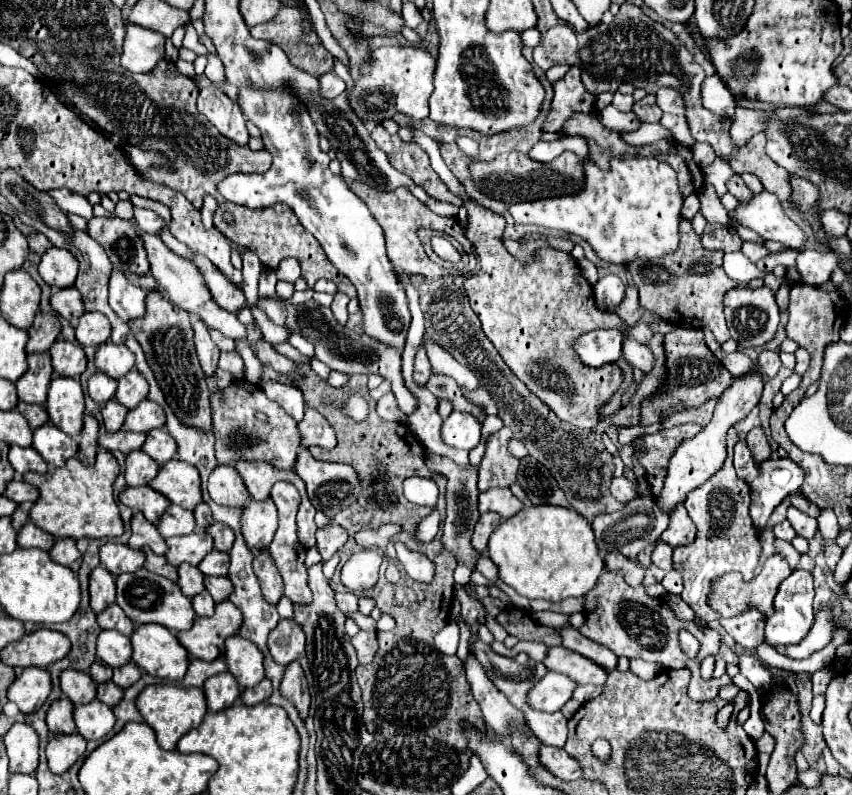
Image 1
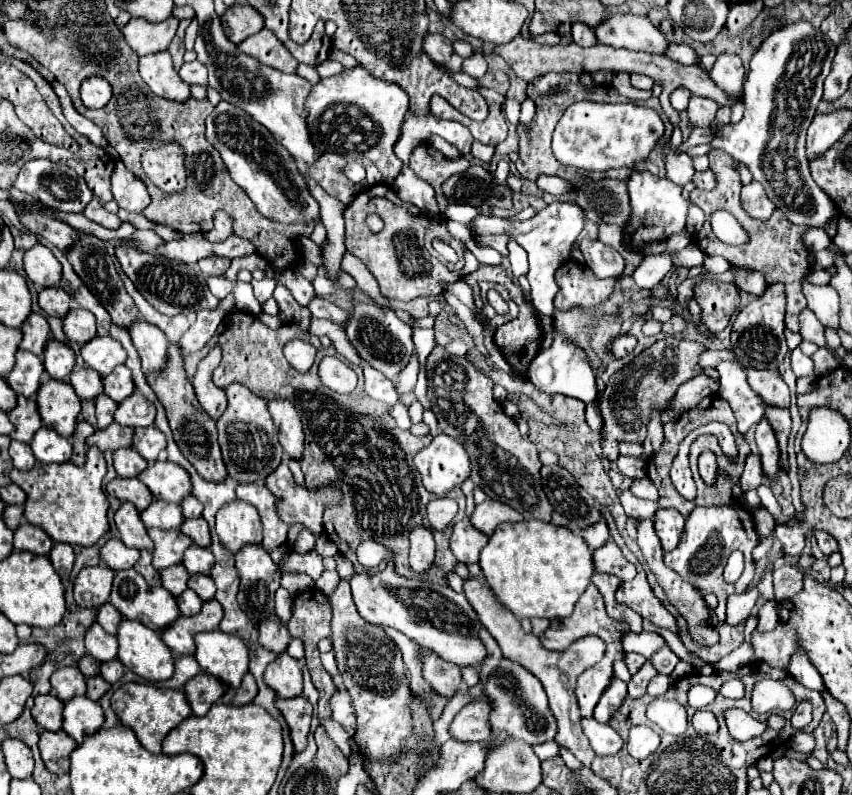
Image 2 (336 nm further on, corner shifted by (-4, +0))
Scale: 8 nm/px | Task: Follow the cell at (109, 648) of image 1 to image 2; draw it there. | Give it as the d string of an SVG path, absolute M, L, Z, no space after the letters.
M93 622L93 626L85 634L85 648L87 654L97 658L99 662L117 658L117 638L107 634L97 622Z

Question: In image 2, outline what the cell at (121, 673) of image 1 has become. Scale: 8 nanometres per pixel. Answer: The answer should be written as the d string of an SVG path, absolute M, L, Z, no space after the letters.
M109 660L109 662L103 662L101 668L99 668L99 674L109 682L109 684L115 684L117 680L121 680L125 672L125 666L119 662L119 660Z

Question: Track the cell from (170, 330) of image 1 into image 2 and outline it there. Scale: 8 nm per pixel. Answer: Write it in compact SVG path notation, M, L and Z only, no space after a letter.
M177 344L169 346L169 368L165 368L165 372L161 376L147 376L147 382L167 412L167 420L169 420L169 426L173 430L173 438L175 438L179 450L183 452L183 456L195 466L195 470L199 472L199 476L203 480L223 482L227 478L227 468L223 464L221 450L217 444L215 420L209 418L203 412L203 408L199 406L195 392L193 392L193 386L191 386L191 380L185 376L183 354L181 354L181 348Z

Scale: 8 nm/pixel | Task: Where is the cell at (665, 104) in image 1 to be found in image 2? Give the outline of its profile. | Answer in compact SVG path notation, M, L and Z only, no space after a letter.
M691 96L689 100L689 120L693 122L693 126L709 126L713 122L713 116L717 114L721 106L711 100L711 98L701 98L701 96Z

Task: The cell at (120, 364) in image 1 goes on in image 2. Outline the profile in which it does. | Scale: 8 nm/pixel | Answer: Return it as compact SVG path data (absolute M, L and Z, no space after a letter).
M95 336L87 344L83 344L81 356L85 364L97 370L101 376L113 372L115 366L125 362L125 350L111 336Z

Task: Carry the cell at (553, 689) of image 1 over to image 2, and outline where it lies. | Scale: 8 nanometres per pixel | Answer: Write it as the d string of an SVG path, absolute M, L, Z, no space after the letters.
M485 696L469 702L461 708L461 712L453 718L449 726L449 734L459 742L481 742L489 736L489 702Z

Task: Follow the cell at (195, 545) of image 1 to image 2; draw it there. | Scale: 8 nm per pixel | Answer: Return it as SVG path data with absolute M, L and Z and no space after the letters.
M149 528L149 538L155 544L153 550L153 566L157 570L169 568L173 564L181 562L183 552L193 544L189 536L185 536L179 530L159 530L159 528Z

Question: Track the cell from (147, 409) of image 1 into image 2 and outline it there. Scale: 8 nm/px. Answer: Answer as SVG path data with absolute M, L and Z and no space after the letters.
M139 392L127 396L115 410L115 422L121 426L129 426L129 428L151 426L153 420L155 420L155 406Z

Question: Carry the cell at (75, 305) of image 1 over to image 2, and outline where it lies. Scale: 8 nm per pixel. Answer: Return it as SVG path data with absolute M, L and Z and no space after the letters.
M51 286L51 288L45 288L45 290L39 292L37 302L39 302L39 308L47 316L65 318L65 312L69 310L69 304L71 304L71 296L65 290Z

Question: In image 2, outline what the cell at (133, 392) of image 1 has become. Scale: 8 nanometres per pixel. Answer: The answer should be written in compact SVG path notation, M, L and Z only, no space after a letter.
M117 366L111 374L103 376L103 392L115 402L123 402L129 394L135 392L133 380L129 376L129 368Z

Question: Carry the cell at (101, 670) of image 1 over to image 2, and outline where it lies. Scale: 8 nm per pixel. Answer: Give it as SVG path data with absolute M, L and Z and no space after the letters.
M85 654L81 660L79 660L79 664L77 664L77 668L83 672L83 676L95 676L97 674L97 668L99 668L99 660L95 660L93 656L89 656L89 654Z

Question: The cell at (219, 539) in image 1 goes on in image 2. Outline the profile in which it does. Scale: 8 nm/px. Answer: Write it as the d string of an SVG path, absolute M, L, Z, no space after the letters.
M193 518L193 520L183 520L181 528L179 528L183 534L187 534L193 544L201 546L201 548L207 548L211 538L209 538L209 526L205 524L203 518Z

